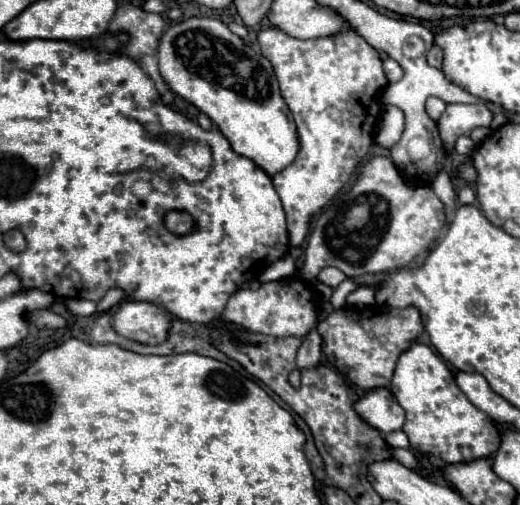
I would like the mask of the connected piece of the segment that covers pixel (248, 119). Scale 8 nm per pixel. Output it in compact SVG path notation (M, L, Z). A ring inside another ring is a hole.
M187 18L173 24L167 32L163 32L159 40L159 72L169 88L195 104L203 114L207 114L213 124L227 136L231 148L249 160L253 160L259 168L263 168L269 176L275 176L283 168L287 168L297 152L299 152L299 136L293 114L289 112L273 68L267 58L249 48L239 36L235 36L221 20L215 18Z

